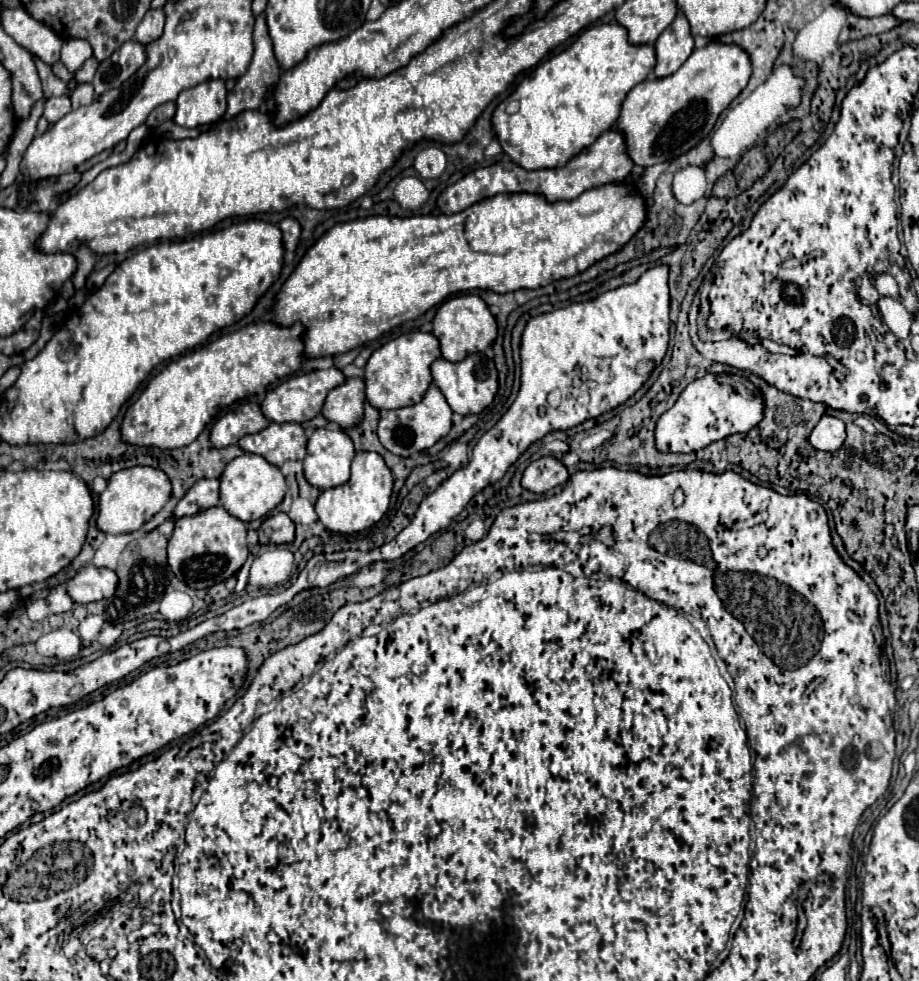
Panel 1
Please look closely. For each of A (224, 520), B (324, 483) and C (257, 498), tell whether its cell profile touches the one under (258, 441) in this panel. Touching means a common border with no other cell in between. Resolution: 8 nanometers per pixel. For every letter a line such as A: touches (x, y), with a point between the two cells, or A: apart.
A: apart
B: touches (306, 447)
C: touches (263, 457)

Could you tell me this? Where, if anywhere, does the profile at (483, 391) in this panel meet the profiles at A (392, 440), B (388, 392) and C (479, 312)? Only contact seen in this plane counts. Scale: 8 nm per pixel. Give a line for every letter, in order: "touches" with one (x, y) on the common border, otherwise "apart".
A: touches (443, 396)
B: touches (430, 369)
C: touches (460, 359)

